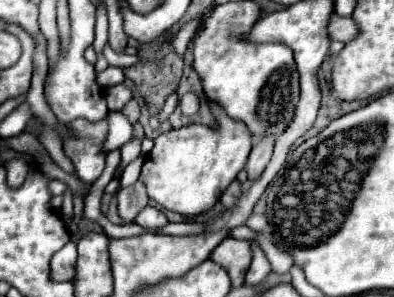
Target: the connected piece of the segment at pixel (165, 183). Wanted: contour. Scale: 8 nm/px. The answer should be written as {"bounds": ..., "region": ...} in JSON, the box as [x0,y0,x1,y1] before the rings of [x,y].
{"bounds":[140,102,252,220],"region":[[[210,102],[210,110],[218,122],[216,130],[212,130],[208,126],[192,124],[186,128],[168,130],[168,132],[160,134],[154,140],[152,152],[146,156],[146,162],[144,162],[142,174],[140,174],[140,180],[144,182],[148,196],[154,202],[158,202],[160,206],[164,206],[166,210],[182,214],[186,220],[194,220],[196,216],[208,212],[220,200],[222,192],[236,180],[238,172],[244,168],[248,154],[252,150],[252,136],[248,134],[246,126],[242,126],[242,122],[234,122],[232,118],[222,116],[222,110],[218,110],[218,106],[214,106],[214,102]]]}

